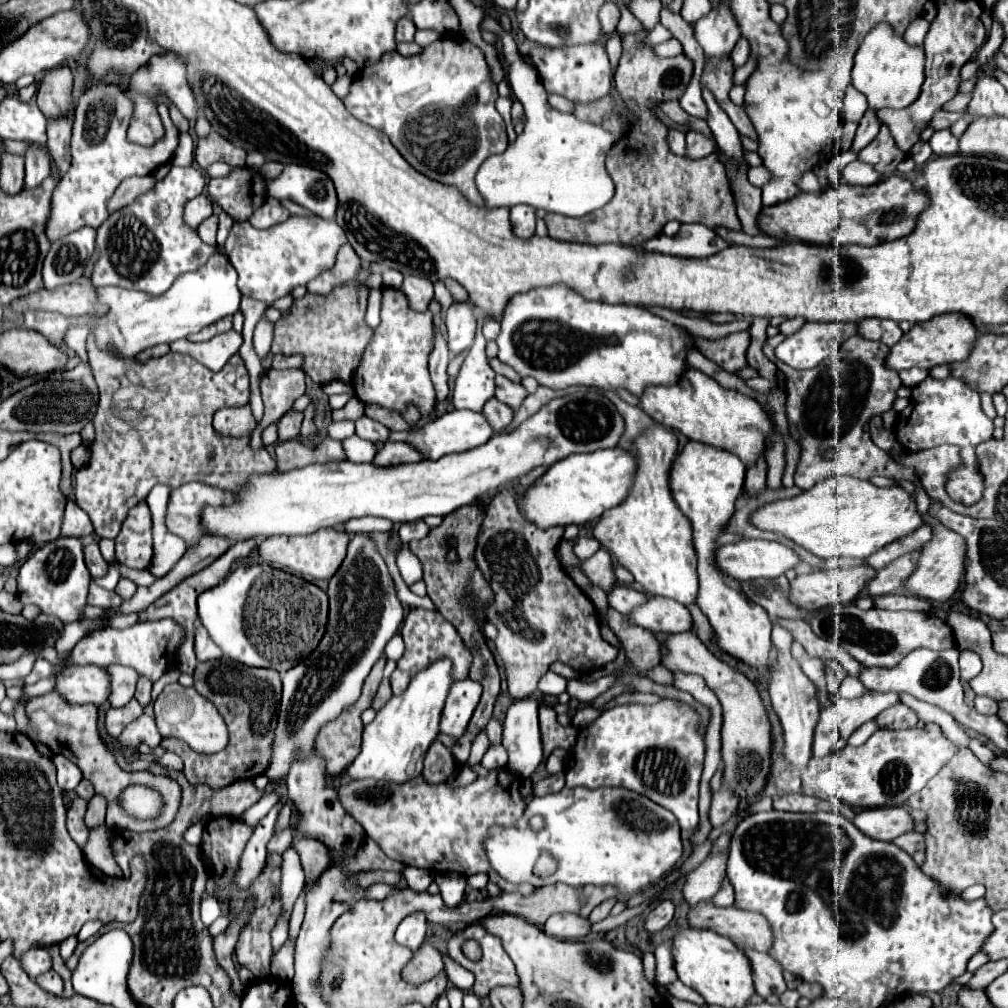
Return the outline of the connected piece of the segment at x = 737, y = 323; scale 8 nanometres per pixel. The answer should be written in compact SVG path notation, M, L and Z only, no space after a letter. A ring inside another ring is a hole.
M647 307L652 313L659 315L660 317L679 325L687 329L687 331L693 335L701 336L706 339L719 339L730 333L748 330L750 322L747 320L735 320L730 323L714 324L706 319L698 317L686 317L681 313L665 309L663 307Z

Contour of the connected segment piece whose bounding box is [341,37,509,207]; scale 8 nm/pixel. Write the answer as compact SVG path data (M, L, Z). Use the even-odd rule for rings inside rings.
M439 37L417 55L403 57L397 51L389 51L377 65L359 69L353 77L349 95L341 101L355 119L383 131L413 169L433 181L457 187L473 205L483 207L483 197L473 181L475 173L489 155L503 153L509 145L505 123L495 109L495 99L497 85L491 79L491 69L483 51L467 39Z

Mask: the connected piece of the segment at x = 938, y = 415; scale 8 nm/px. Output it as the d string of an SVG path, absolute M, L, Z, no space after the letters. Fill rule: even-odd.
M927 377L913 387L909 407L899 413L897 421L897 440L909 451L923 451L937 445L955 445L961 451L961 457L967 451L973 451L979 443L993 437L993 421L981 411L979 395L969 389L961 379L933 379Z

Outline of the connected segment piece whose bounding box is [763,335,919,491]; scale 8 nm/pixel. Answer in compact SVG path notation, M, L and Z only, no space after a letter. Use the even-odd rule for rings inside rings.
M785 335L769 337L763 345L763 353L787 377L785 391L789 427L791 435L803 447L801 461L795 471L795 485L805 491L829 475L849 475L857 479L871 479L873 475L881 475L891 479L905 479L911 483L919 481L919 475L913 467L905 467L893 461L885 451L875 447L871 435L863 429L871 417L885 413L893 407L893 401L897 399L897 389L901 387L897 371L885 367L889 347L885 343L869 341L857 335L847 339L839 347L839 351L833 357L825 359L825 363L821 363L819 367L797 371L779 361L773 353L783 339ZM825 449L835 449L837 461L823 459L821 453Z

